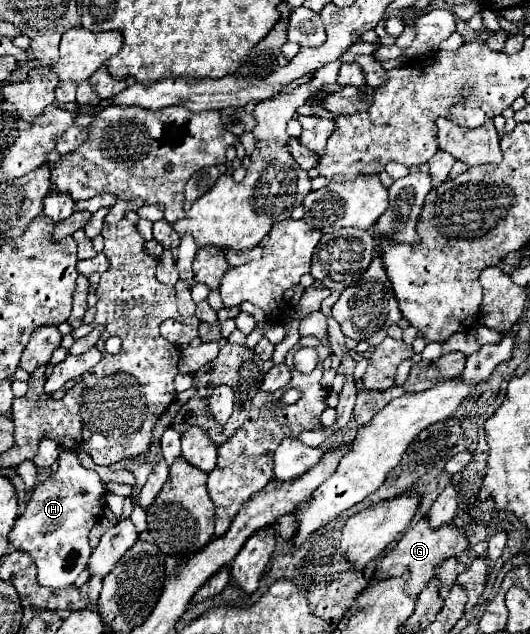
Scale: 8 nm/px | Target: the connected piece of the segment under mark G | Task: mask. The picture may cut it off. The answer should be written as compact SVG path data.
M422 518L414 528L410 528L400 540L398 544L386 552L386 556L380 560L380 564L374 570L374 578L376 580L386 580L392 576L402 576L404 572L410 572L410 578L406 582L406 594L410 598L418 598L418 594L428 586L428 582L432 578L436 578L434 568L438 564L442 564L444 560L464 552L468 548L468 538L464 536L464 532L460 528L456 528L454 524L444 524L444 528L438 530L430 530L428 528L428 520Z

